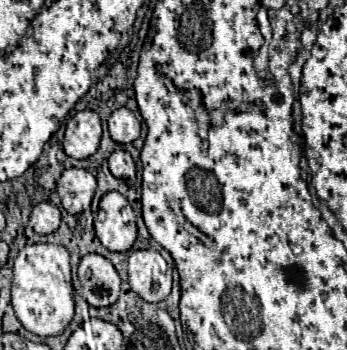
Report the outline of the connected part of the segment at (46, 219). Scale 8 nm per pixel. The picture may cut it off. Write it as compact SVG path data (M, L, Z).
M40 202L30 214L30 226L38 234L52 234L60 226L60 210L50 202Z

